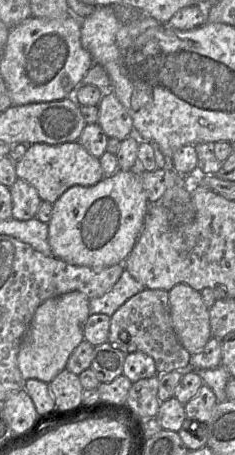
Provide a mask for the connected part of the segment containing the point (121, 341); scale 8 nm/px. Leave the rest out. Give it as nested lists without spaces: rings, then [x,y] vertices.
[[[144,289],[121,305],[111,316],[108,342],[124,354],[140,351],[151,356],[155,361],[157,374],[190,368],[191,354],[181,345],[175,333],[169,292],[166,290]]]

